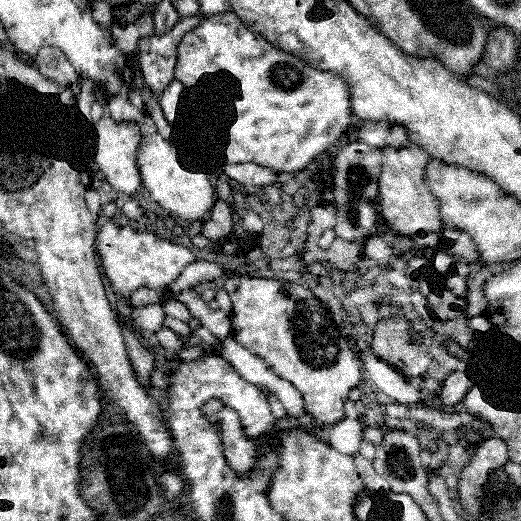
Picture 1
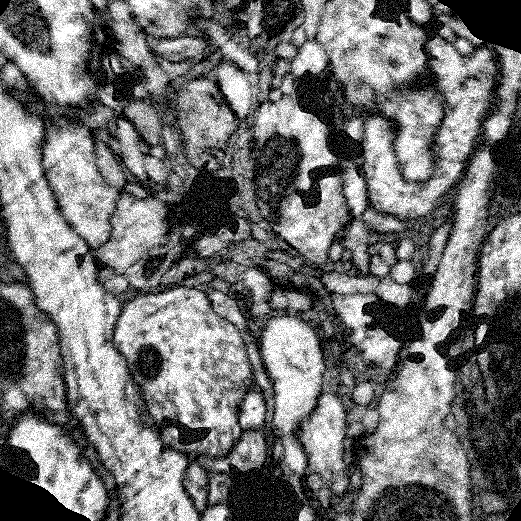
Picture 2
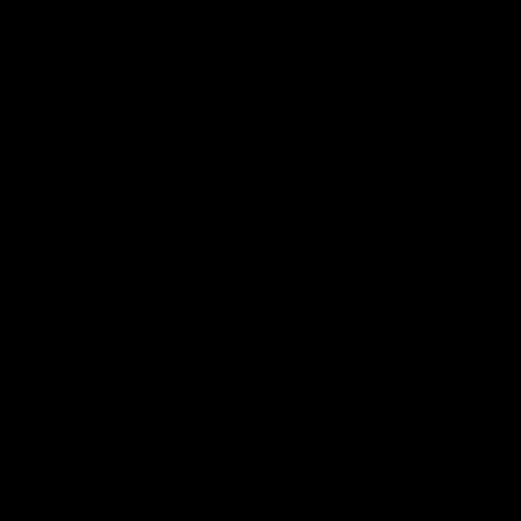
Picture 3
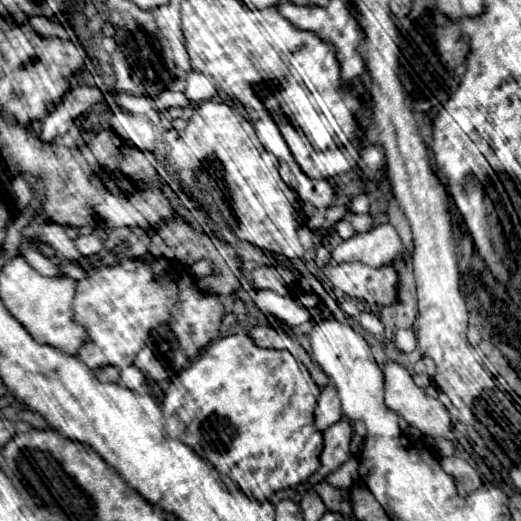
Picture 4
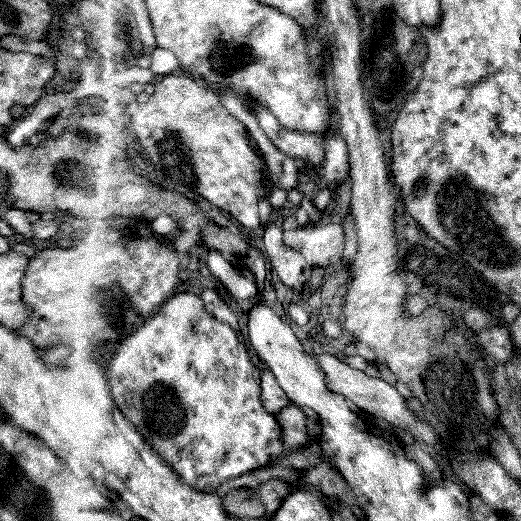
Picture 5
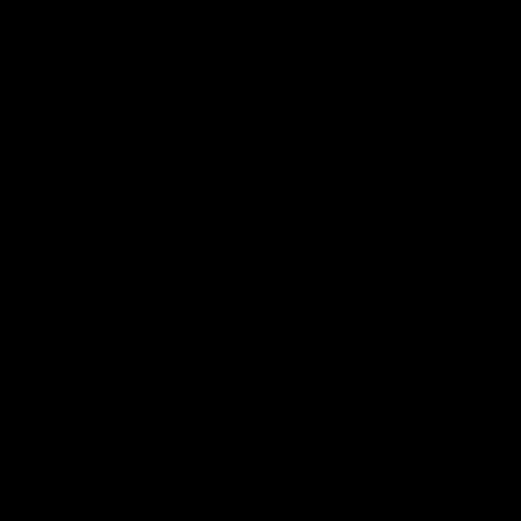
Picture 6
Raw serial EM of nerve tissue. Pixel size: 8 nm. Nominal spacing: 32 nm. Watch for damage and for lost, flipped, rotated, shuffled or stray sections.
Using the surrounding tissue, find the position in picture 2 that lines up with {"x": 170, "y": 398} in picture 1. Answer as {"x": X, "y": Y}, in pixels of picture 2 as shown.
{"x": 443, "y": 198}

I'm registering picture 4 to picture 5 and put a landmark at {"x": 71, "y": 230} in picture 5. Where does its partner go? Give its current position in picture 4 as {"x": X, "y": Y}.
{"x": 112, "y": 243}

